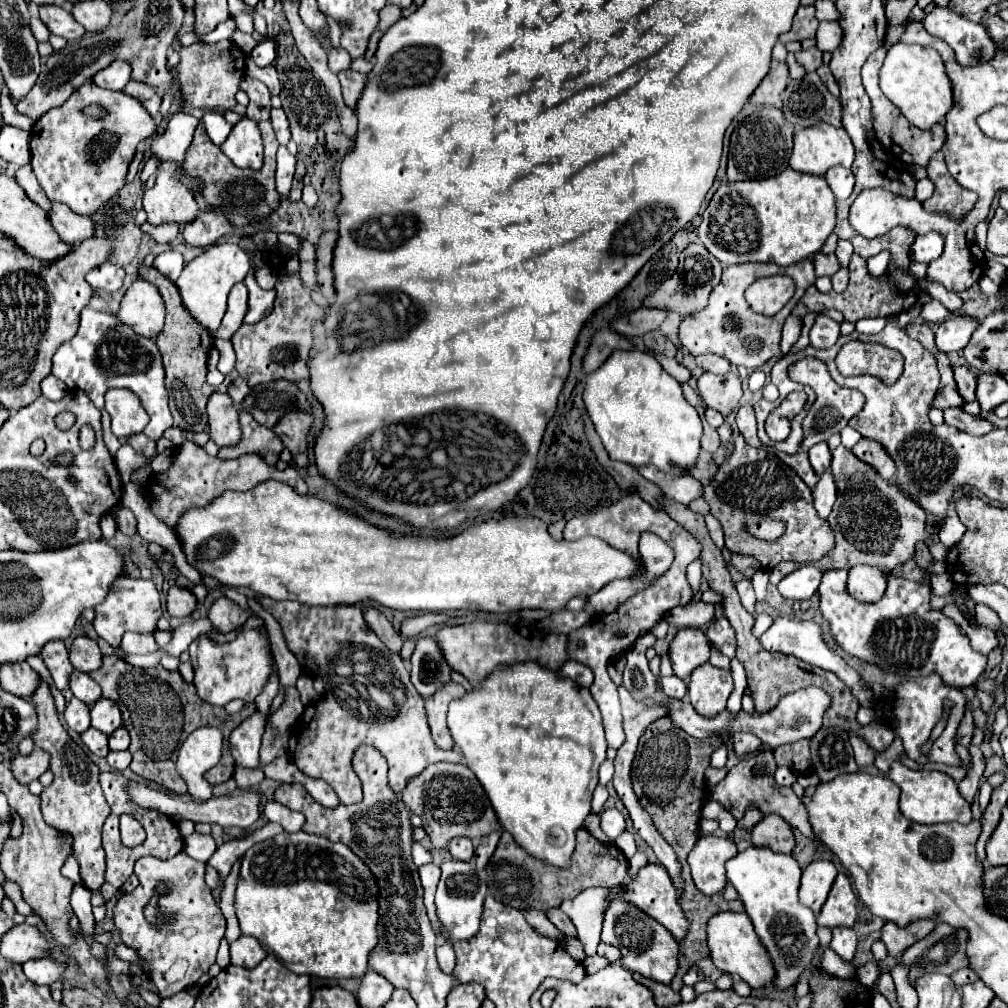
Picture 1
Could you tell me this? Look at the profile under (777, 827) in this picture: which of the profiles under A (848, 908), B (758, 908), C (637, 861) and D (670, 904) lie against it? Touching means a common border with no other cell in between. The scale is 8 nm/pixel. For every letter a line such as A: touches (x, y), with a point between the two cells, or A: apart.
A: apart
B: touches (771, 849)
C: apart
D: apart

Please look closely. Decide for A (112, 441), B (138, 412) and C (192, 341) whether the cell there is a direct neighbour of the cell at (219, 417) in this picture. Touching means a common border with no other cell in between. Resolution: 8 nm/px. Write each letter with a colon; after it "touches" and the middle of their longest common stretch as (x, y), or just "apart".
A: apart
B: apart
C: touches (205, 409)

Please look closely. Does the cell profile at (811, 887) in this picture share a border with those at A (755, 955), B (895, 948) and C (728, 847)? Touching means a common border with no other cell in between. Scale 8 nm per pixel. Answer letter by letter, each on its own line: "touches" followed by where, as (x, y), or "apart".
A: apart
B: apart
C: apart

